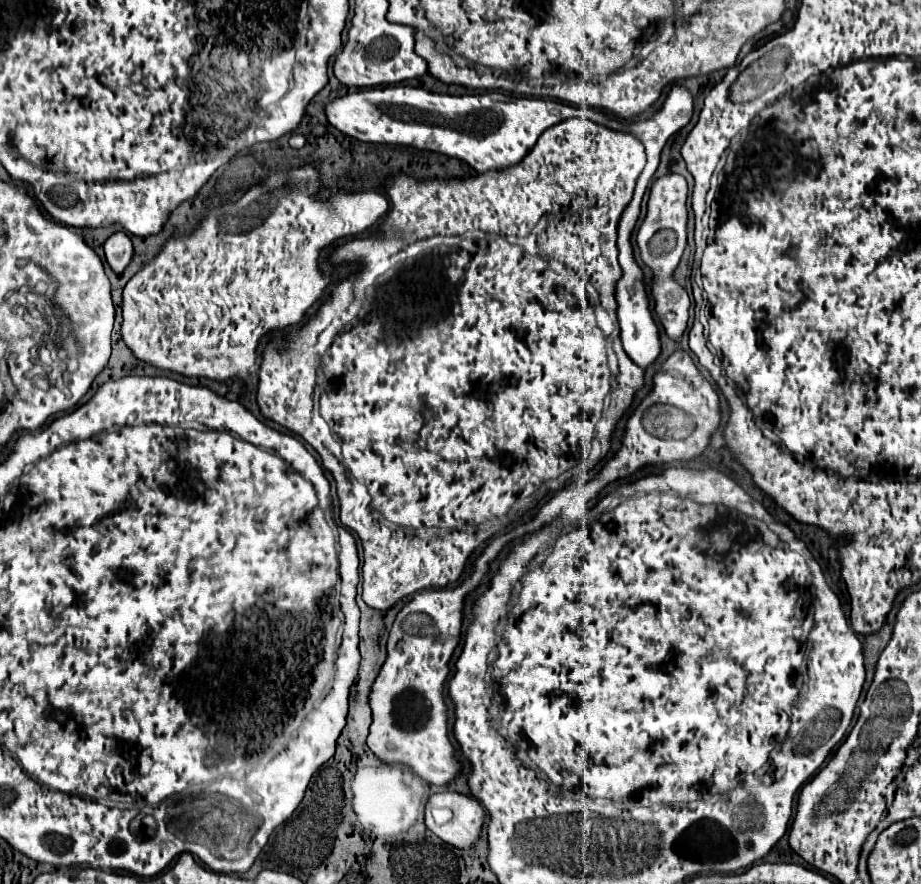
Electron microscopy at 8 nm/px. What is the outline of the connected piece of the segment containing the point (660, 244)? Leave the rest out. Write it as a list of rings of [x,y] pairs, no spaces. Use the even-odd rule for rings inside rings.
[[[665,175],[659,177],[649,191],[647,215],[637,231],[637,247],[641,253],[641,261],[653,271],[651,279],[651,295],[655,299],[655,313],[663,325],[663,329],[671,335],[671,339],[679,339],[687,327],[689,319],[689,295],[687,291],[673,279],[673,273],[679,265],[683,249],[687,245],[687,181],[681,175]]]

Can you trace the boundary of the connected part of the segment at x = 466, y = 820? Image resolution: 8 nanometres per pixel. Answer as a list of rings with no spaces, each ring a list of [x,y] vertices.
[[[433,793],[425,803],[425,825],[453,847],[471,847],[485,819],[483,807],[461,793]]]

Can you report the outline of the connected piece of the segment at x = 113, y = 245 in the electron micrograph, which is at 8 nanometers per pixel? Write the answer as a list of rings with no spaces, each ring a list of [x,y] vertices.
[[[117,231],[113,233],[105,245],[105,257],[107,257],[107,263],[109,267],[115,271],[115,273],[121,273],[129,261],[131,261],[131,255],[133,255],[133,245],[131,245],[131,239],[127,237],[127,233],[123,231]]]

